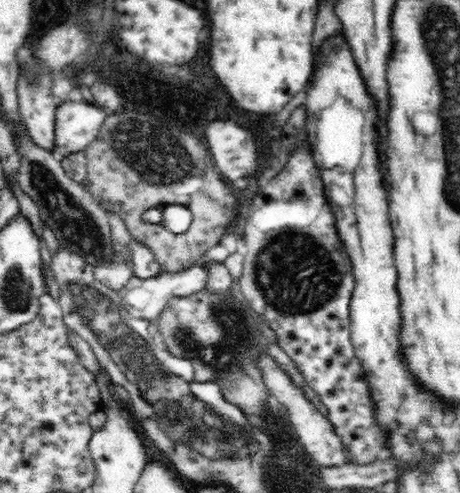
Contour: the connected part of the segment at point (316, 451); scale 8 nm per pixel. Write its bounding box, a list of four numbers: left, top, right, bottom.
[258,354,348,467]

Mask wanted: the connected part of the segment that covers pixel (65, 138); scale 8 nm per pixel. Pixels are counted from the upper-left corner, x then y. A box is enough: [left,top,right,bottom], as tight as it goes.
[52,100,107,158]

